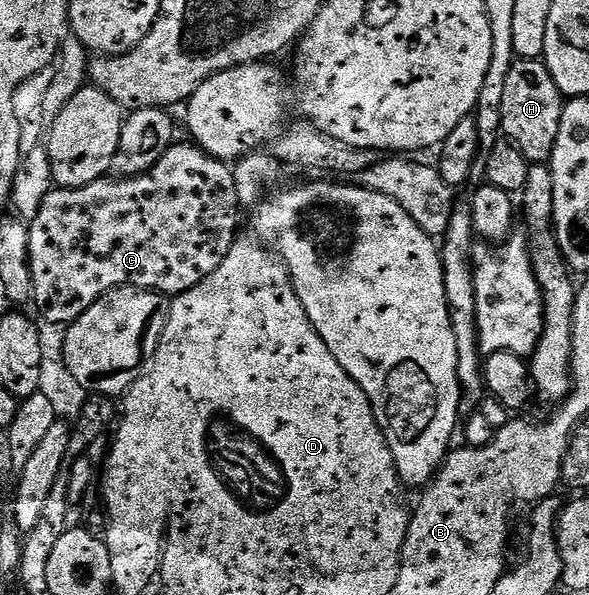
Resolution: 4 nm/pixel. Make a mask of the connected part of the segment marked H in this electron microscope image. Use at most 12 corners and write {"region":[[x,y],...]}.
{"region":[[515,61],[501,133],[549,163],[564,95],[545,61]]}

